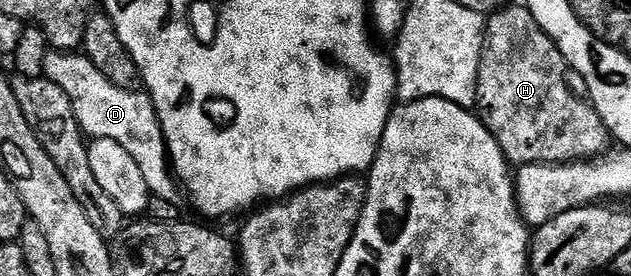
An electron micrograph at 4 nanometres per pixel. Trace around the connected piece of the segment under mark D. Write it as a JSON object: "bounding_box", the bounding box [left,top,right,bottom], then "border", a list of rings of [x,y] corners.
{"bounding_box":[43,51,180,203],"border":[[[50,51],[46,57],[43,76],[67,93],[74,109],[75,120],[87,138],[115,140],[122,149],[126,149],[130,157],[134,157],[153,198],[158,197],[172,203],[180,197],[164,134],[161,133],[160,118],[157,117],[152,98],[147,92],[118,89],[82,53]]]}

